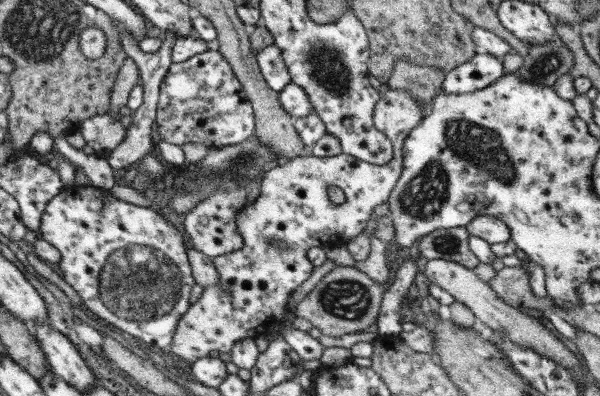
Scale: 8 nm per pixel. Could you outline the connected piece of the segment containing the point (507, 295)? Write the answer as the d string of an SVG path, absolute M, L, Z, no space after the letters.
M504 267L498 270L488 284L500 300L512 308L524 307L537 311L554 308L556 304L548 297L538 298L530 286L530 275L524 267Z

